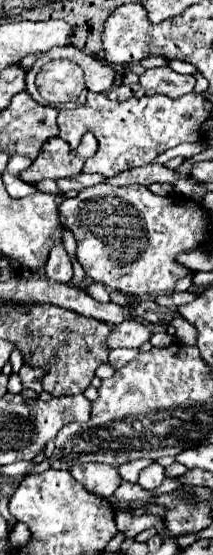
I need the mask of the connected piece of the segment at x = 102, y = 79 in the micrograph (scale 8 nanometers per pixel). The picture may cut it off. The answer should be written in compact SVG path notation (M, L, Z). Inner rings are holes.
M57 46L57 48L51 48L49 52L45 52L45 54L27 70L27 78L25 78L25 82L27 82L27 92L31 94L31 98L33 98L35 102L47 104L47 102L41 98L41 94L39 94L39 90L37 90L37 86L35 86L35 76L37 76L37 72L41 70L43 64L47 64L49 60L55 60L55 58L73 60L75 64L79 64L79 66L83 68L83 72L85 72L85 94L87 94L87 92L101 92L101 94L105 94L105 92L111 90L113 80L115 80L115 72L113 72L113 68L111 68L109 64L105 64L105 62L101 62L101 60L97 60L97 58L91 58L91 56L87 56L85 52L79 52L79 50L73 48L73 46L63 46L63 48Z

